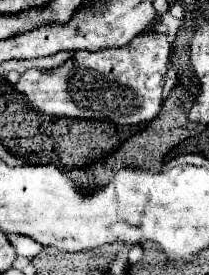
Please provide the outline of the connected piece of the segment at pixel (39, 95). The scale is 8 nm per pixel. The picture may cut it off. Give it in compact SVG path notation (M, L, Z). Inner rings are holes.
M149 31L139 33L133 41L119 49L101 49L101 51L75 51L75 55L55 69L29 69L17 81L17 91L29 97L29 103L45 115L55 117L77 117L77 119L97 119L111 121L117 125L137 125L141 121L151 121L161 111L161 91L165 83L167 63L169 63L169 41L167 35Z

